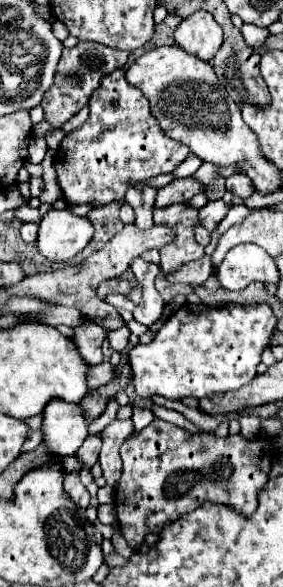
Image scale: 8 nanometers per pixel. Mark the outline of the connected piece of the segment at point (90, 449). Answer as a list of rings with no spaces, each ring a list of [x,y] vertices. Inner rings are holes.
[[[101,433],[91,435],[91,437],[85,439],[81,449],[77,451],[77,457],[83,461],[83,467],[93,467],[93,463],[97,461],[99,449],[101,449]]]

